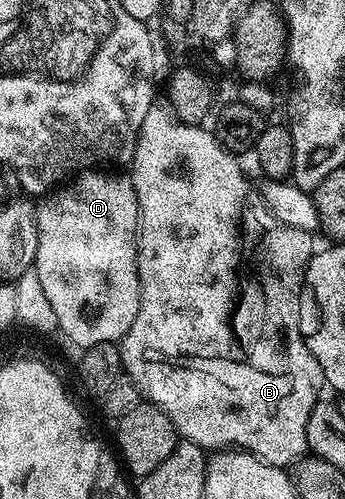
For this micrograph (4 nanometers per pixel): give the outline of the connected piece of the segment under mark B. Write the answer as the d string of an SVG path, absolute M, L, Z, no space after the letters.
M153 105L147 116L143 116L131 163L131 177L137 197L137 271L141 299L135 324L131 324L119 343L124 373L128 381L133 382L152 405L159 407L169 417L184 441L194 442L206 452L213 452L218 448L240 448L272 466L292 467L298 458L306 457L309 450L307 416L311 416L311 408L315 408L319 400L320 394L317 393L321 386L326 385L323 368L319 368L319 360L315 360L315 356L309 351L306 335L301 335L301 294L303 295L305 284L305 269L309 267L309 261L315 253L314 235L307 230L291 228L271 216L265 201L257 193L256 185L245 179L245 174L237 163L240 161L221 145L212 129L204 125L189 126L180 122L172 109L162 106Z

